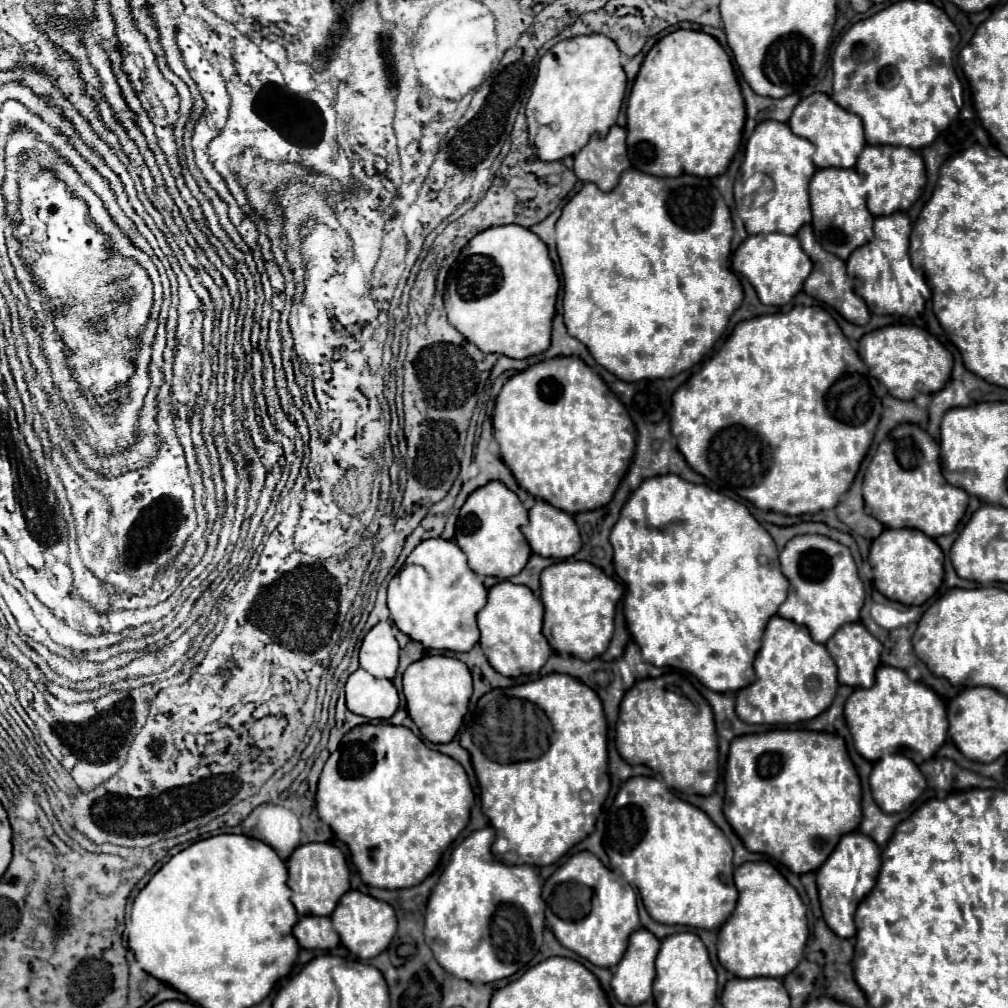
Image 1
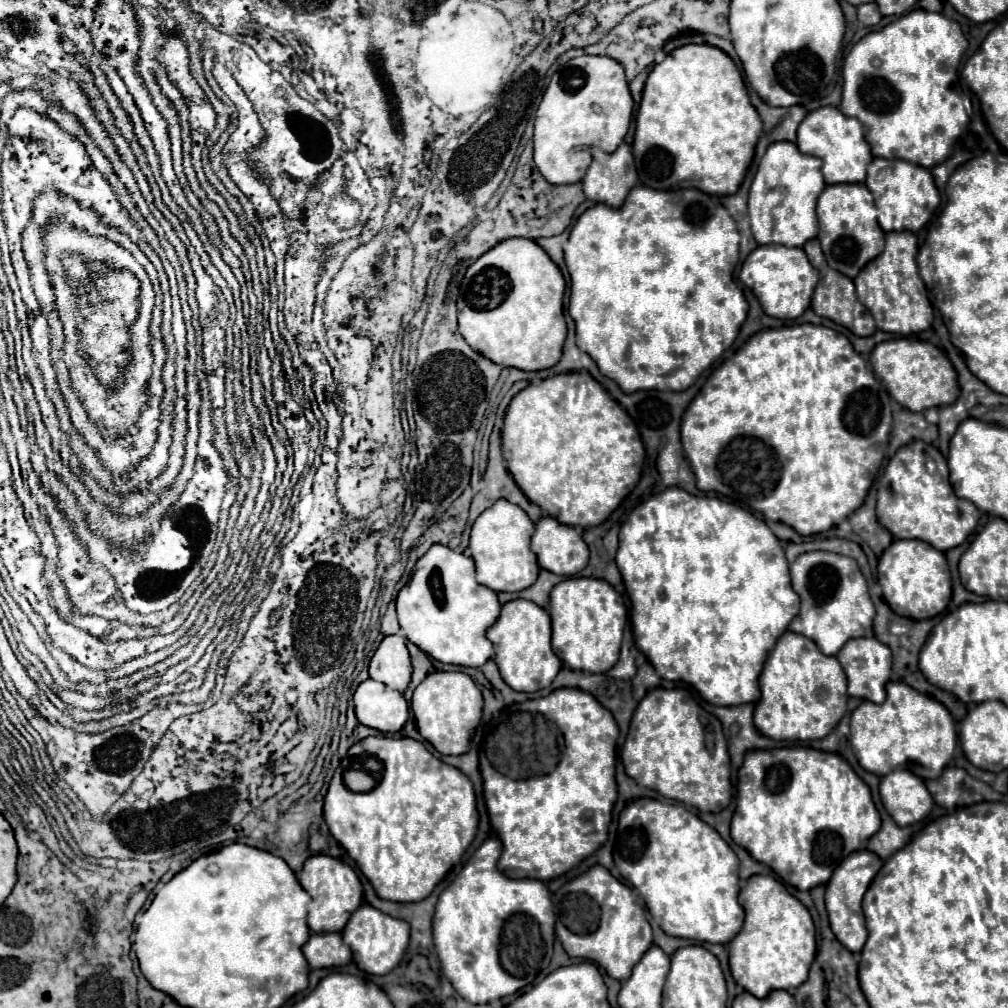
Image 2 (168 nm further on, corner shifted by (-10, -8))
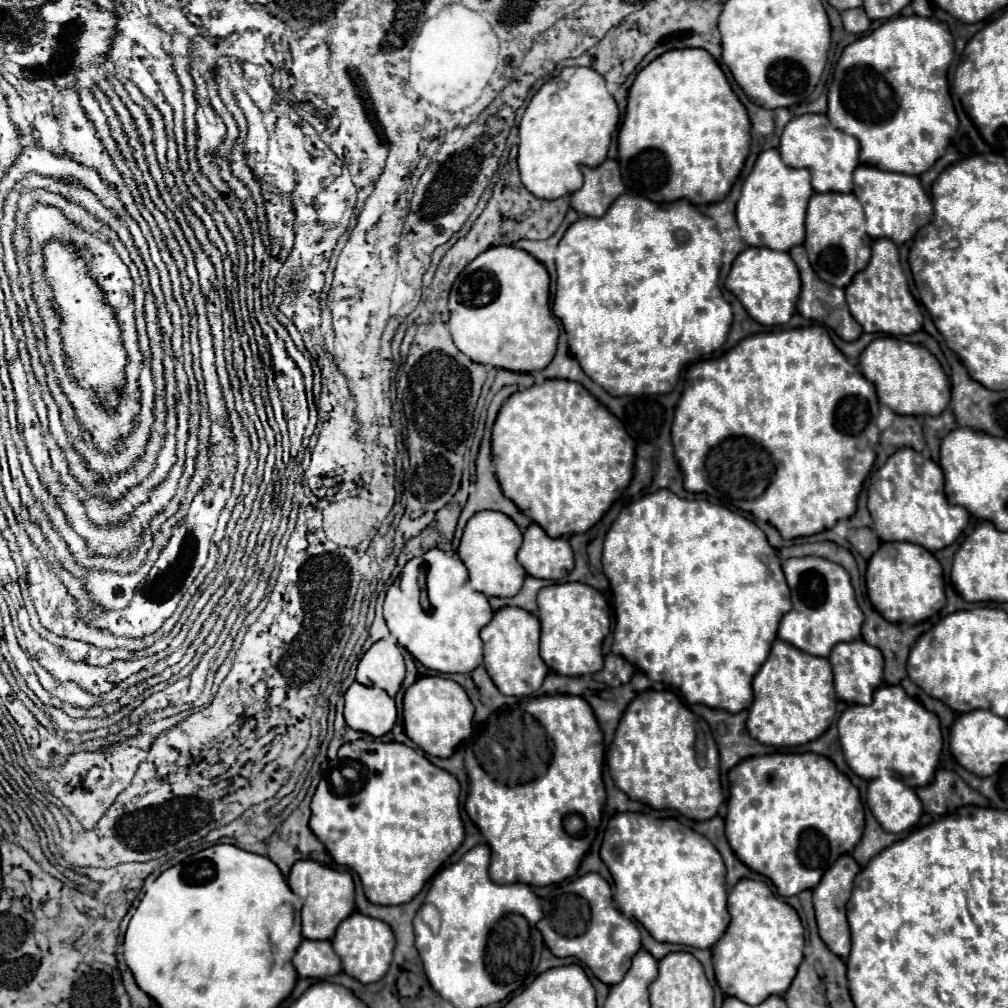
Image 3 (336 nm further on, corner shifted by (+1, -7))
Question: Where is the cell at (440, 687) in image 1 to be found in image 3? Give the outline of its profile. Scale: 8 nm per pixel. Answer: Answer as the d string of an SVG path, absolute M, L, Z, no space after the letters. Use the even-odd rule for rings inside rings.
M419 677L403 697L403 721L407 737L433 757L451 757L455 747L473 731L473 703L463 687L445 677Z

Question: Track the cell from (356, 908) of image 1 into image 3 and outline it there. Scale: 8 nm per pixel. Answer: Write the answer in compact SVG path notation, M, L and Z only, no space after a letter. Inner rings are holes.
M353 911L345 921L341 921L331 941L333 941L335 953L341 957L343 971L355 977L357 981L373 983L373 981L379 981L387 973L391 957L393 957L393 947L395 947L395 935L387 923L375 917L363 915L359 911Z

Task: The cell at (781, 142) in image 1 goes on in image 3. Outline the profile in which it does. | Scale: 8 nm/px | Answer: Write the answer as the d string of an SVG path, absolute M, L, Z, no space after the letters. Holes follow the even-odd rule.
M777 149L763 151L745 179L737 201L737 223L743 241L751 247L769 247L777 251L789 251L793 245L801 245L805 239L805 209L811 195L809 169L787 167Z

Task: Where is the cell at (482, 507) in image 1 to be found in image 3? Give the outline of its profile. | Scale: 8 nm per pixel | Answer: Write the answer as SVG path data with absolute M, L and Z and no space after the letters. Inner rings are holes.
M497 511L475 513L463 531L461 545L457 549L461 561L469 569L469 585L487 597L513 597L519 593L525 569L517 561L517 549L521 547L523 535L511 517Z

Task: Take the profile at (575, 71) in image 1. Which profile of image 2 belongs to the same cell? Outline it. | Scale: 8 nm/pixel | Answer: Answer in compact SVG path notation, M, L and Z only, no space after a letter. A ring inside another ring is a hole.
M580 56L556 72L544 92L534 120L534 164L556 186L576 184L584 178L592 158L590 146L614 152L630 128L632 96L624 68L608 56Z

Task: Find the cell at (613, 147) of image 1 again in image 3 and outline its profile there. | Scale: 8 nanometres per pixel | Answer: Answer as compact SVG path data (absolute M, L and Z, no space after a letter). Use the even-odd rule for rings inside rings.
M607 159L597 167L581 165L585 183L581 189L571 193L571 207L579 215L603 217L609 205L625 193L625 185L621 181L619 163L615 159Z

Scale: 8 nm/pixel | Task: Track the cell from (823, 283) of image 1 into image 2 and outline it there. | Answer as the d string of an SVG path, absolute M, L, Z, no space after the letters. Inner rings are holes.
M810 240L804 244L804 252L808 254L808 260L812 262L812 266L820 272L820 282L816 286L816 294L812 296L812 310L818 316L830 318L836 324L846 326L852 334L856 336L872 336L876 332L876 324L872 322L872 314L868 314L868 310L858 302L856 298L856 290L854 290L854 282L850 278L844 278L844 274L836 274L836 270L832 270L822 256L820 244L816 240Z

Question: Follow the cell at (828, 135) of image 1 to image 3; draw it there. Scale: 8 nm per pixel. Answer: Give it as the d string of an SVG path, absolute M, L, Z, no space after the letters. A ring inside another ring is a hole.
M807 113L801 117L793 117L781 135L779 145L781 159L789 167L807 167L813 173L813 189L817 193L839 191L849 193L853 189L853 171L859 165L859 141L841 133L841 129L833 129L829 119L821 113Z

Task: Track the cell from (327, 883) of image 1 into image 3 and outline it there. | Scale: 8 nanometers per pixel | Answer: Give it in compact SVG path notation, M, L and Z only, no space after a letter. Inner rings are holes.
M297 861L289 875L289 887L293 893L303 897L301 923L305 939L331 939L337 925L355 911L355 887L353 877L347 871L335 871L317 861Z

